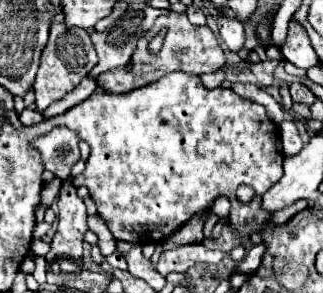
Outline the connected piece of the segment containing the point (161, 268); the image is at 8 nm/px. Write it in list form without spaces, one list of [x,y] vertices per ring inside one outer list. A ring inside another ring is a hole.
[[[187,244],[187,246],[173,248],[173,250],[165,250],[159,258],[157,272],[163,276],[167,276],[169,272],[185,272],[197,262],[217,264],[223,256],[225,254],[221,250],[207,250],[201,244]]]

